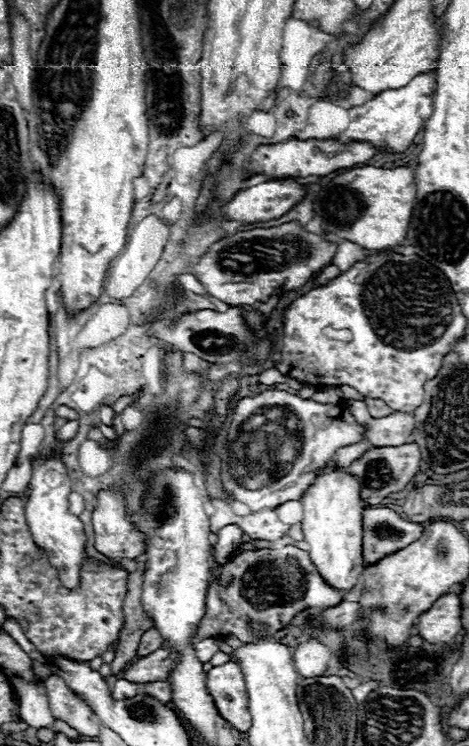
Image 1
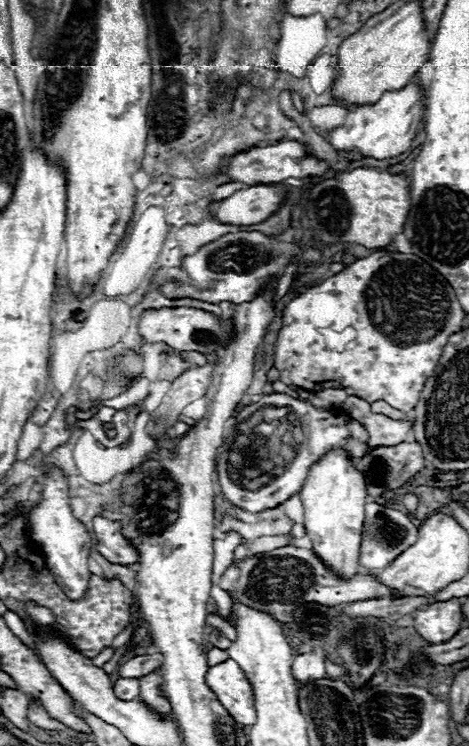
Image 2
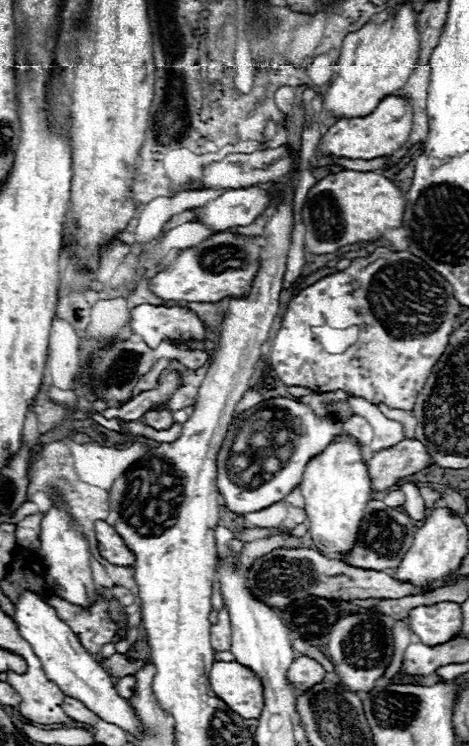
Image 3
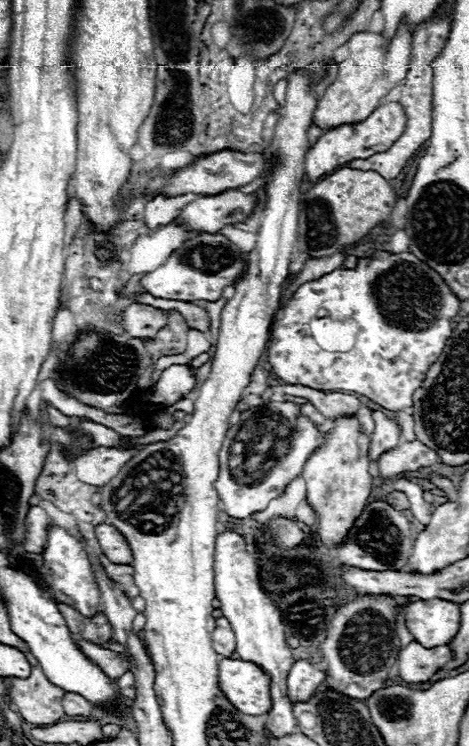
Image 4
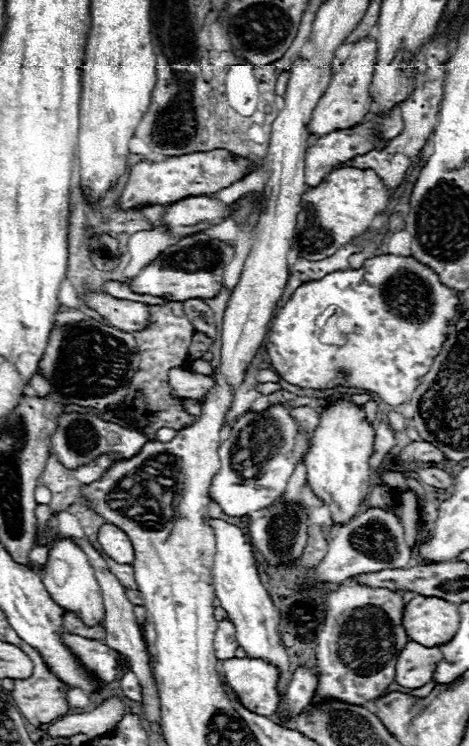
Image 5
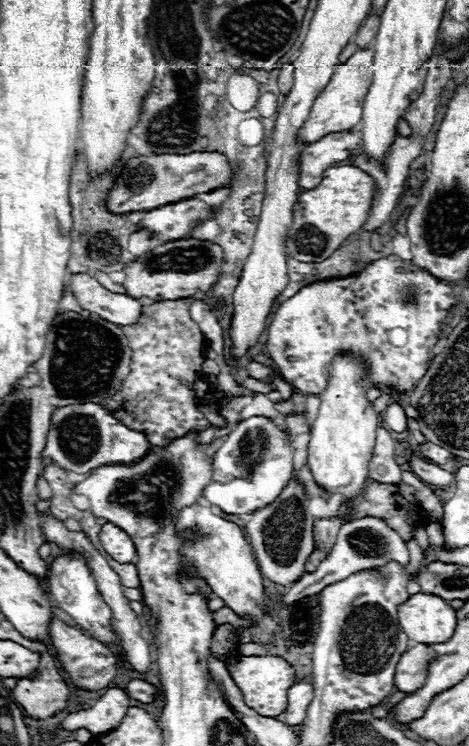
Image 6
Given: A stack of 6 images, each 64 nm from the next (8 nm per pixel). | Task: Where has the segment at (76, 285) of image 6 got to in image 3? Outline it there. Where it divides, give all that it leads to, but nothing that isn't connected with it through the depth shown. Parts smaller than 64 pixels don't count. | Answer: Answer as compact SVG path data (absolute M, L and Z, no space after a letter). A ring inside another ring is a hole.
M140 304L130 310L130 330L150 348L156 348L164 338L180 338L182 342L196 338L206 340L208 350L216 348L212 330L188 308Z

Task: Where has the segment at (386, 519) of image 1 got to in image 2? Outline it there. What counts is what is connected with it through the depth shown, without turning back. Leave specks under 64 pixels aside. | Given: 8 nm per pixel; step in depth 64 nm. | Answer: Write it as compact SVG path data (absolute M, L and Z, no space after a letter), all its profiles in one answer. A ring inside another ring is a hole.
M368 502L366 504L366 520L364 520L364 530L362 530L362 542L360 542L360 556L358 562L366 570L374 568L386 568L392 560L396 560L410 544L414 544L418 536L418 526L410 520L410 516L392 510L384 504L378 502Z

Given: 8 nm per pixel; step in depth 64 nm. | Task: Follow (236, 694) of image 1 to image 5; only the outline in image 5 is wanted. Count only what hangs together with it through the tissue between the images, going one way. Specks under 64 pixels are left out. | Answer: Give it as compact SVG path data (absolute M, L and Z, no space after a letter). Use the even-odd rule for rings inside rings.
M228 658L220 662L226 682L238 692L238 698L250 712L272 716L280 706L276 688L280 670L262 658Z

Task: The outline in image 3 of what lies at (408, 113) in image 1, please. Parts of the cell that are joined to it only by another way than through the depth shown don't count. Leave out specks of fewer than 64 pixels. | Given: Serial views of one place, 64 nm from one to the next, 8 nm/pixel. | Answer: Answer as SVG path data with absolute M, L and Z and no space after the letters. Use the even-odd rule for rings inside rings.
M386 96L372 114L364 118L338 120L334 126L330 126L320 140L320 154L338 158L362 158L362 160L370 160L374 156L386 156L394 152L394 148L400 148L406 142L406 136L410 134L410 124L412 124L410 104L404 102L404 98Z

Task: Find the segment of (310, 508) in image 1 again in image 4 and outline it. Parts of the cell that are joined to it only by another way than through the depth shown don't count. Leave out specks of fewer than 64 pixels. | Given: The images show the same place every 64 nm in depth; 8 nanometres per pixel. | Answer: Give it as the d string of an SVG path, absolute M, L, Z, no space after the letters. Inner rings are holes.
M342 416L334 420L334 428L326 434L324 444L316 448L304 464L302 476L306 480L306 496L320 516L316 538L324 546L338 544L346 536L350 524L354 524L354 520L362 514L366 500L370 498L372 476L368 472L368 448L370 436L360 432L358 420L354 416Z

